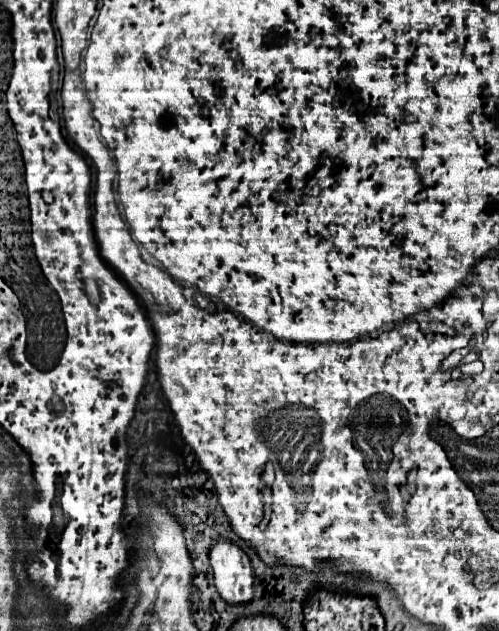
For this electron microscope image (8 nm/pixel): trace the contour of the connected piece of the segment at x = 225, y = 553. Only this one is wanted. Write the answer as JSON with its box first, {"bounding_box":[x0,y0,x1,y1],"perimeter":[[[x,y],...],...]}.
{"bounding_box":[209,541,253,603],"perimeter":[[[217,541],[209,549],[215,587],[227,603],[253,599],[253,569],[247,553],[231,541]]]}

